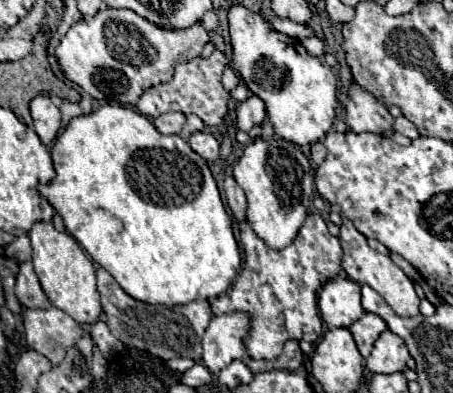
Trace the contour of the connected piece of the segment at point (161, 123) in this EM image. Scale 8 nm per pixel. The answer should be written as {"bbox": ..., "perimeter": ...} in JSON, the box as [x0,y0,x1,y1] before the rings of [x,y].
{"bbox":[153,113,185,135],"perimeter":[[[165,113],[159,115],[157,119],[153,119],[153,125],[159,133],[167,133],[167,135],[179,135],[185,123],[185,115],[183,113]]]}

